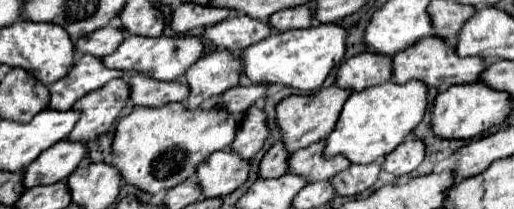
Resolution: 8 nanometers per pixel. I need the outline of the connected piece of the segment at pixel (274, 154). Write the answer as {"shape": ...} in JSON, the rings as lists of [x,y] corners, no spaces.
{"shape":[[[283,142],[271,146],[271,150],[263,156],[259,166],[259,176],[263,178],[279,178],[289,170],[289,152]]]}

